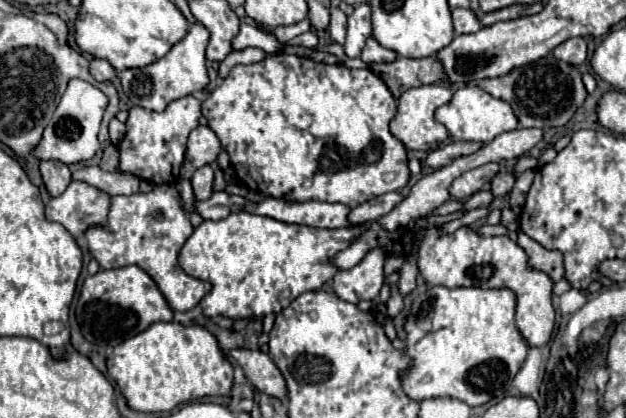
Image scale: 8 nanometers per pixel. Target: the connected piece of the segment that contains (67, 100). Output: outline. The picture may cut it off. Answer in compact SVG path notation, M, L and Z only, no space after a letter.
M71 79L65 95L61 97L55 109L53 119L45 127L43 139L39 147L35 149L35 157L45 159L45 161L55 159L65 165L89 161L91 157L95 157L95 153L99 151L97 133L99 133L99 123L101 123L105 107L107 107L107 97L97 87L93 87L91 83L83 79Z

